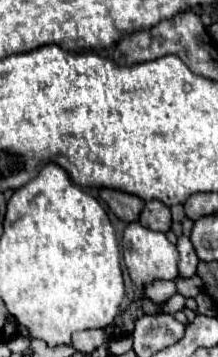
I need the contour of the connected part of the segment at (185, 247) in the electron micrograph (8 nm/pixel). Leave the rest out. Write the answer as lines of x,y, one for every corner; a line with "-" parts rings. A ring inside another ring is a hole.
180,236
178,238
178,252
180,252
180,276
184,278
190,278
196,274
196,266
198,266
198,256
196,256
196,250
190,242
190,238
186,236

